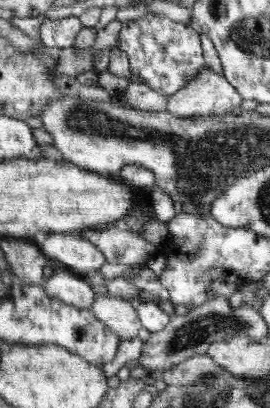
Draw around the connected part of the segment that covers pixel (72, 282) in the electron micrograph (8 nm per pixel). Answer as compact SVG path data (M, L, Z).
M56 272L52 278L44 280L44 291L51 297L80 309L91 309L98 295L96 286L86 277L74 276L68 272Z

